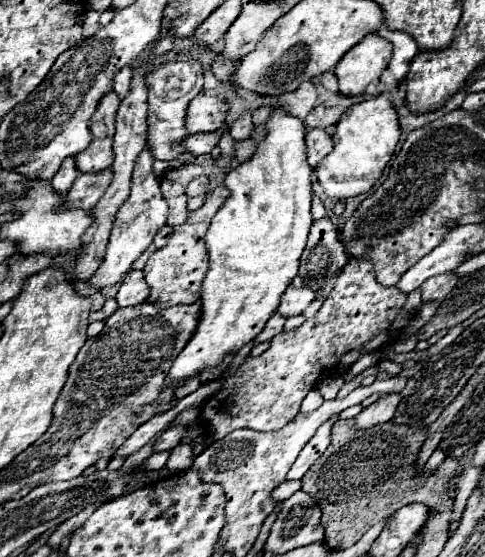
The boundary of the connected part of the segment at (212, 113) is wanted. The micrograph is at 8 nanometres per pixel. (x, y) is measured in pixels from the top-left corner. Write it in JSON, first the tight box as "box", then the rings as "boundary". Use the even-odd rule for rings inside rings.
{"box":[186,94,230,132],"boundary":[[[198,94],[186,114],[186,128],[190,132],[216,132],[222,130],[226,124],[226,114],[230,106],[226,100],[216,98],[216,96],[206,96]]]}

